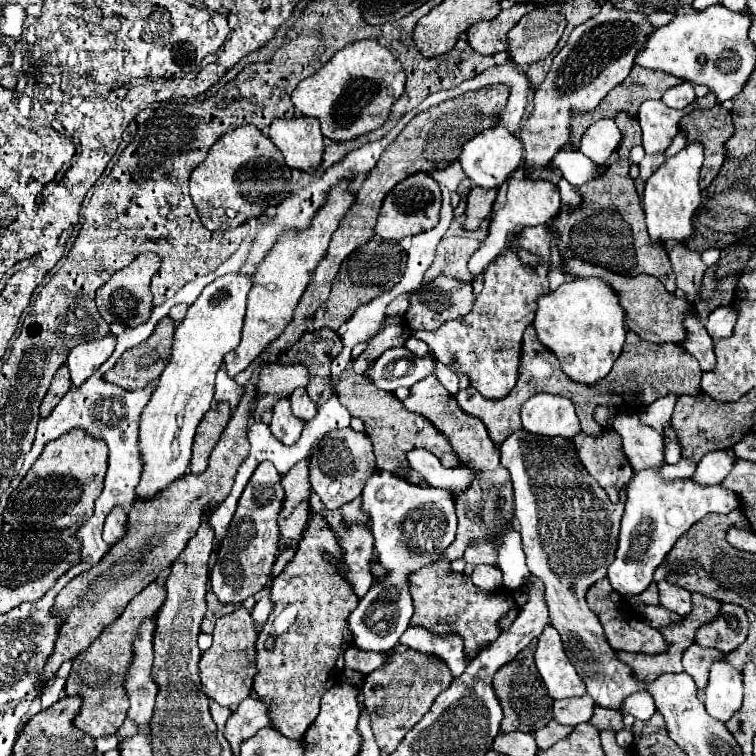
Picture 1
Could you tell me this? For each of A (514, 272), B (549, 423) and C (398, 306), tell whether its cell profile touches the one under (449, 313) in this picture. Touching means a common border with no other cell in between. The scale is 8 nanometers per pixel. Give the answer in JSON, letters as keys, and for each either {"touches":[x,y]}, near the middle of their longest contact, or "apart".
{"A":{"touches":[449,320]},"B":"apart","C":{"touches":[409,302]}}

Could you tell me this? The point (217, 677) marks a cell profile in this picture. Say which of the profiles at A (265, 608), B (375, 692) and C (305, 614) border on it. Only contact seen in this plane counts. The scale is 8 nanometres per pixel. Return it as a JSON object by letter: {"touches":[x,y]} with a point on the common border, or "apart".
{"A":{"touches":[253,620]},"B":"apart","C":{"touches":[255,661]}}

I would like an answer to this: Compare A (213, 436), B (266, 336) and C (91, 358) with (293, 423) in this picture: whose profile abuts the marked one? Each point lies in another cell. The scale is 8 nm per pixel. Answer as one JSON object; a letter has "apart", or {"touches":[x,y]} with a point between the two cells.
{"A":"apart","B":"apart","C":"apart"}

